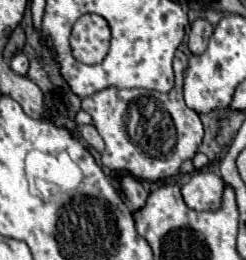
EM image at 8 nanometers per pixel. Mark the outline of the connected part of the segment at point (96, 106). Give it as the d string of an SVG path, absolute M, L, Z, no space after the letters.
M177 50L173 58L175 86L167 94L157 94L149 90L119 90L105 88L81 100L81 108L93 118L93 126L105 142L105 152L101 162L109 170L129 172L139 180L165 180L179 174L185 160L193 158L201 140L203 124L199 114L187 108L183 100L183 72L187 68L187 56Z

